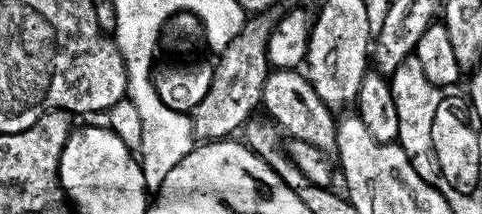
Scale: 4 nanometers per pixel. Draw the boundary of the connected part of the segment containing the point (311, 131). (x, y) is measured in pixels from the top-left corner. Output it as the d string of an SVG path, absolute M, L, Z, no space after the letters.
M275 69L271 71L265 80L265 84L262 90L262 100L261 105L263 109L266 108L267 112L265 112L278 126L286 133L289 133L288 136L293 140L308 142L309 145L316 146L317 149L321 150L321 152L326 153L328 156L333 155L338 149L338 133L337 133L337 121L335 116L333 117L331 112L328 110L327 106L320 101L320 98L317 92L314 90L315 85L311 82L311 84L300 74L301 71L297 69Z

